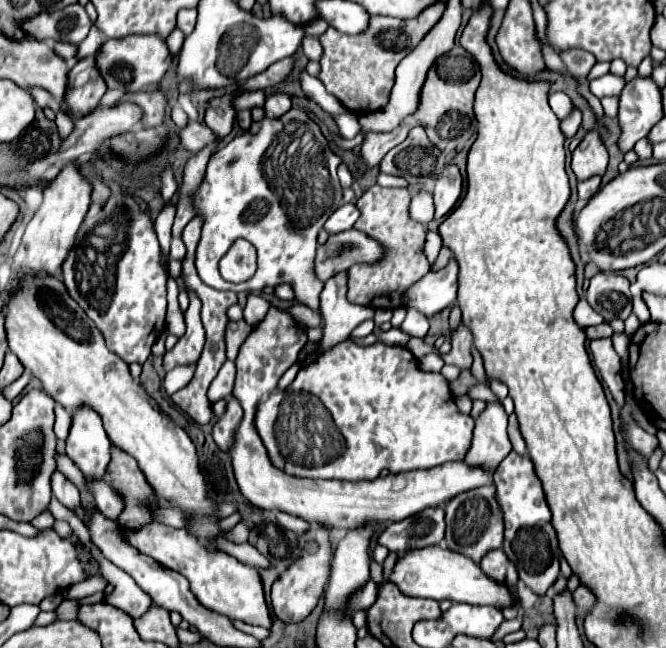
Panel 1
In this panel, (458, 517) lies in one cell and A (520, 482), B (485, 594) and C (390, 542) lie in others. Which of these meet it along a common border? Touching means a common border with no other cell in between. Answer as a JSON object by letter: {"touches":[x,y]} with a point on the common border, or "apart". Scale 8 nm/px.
{"A":{"touches":[500,512]},"B":{"touches":[461,553]},"C":{"touches":[445,526]}}

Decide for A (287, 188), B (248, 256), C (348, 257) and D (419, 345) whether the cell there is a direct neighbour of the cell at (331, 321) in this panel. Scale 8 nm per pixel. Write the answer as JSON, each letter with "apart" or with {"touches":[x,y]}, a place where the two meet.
{"A":{"touches":[319,299]},"B":"apart","C":{"touches":[335,274]},"D":"apart"}

